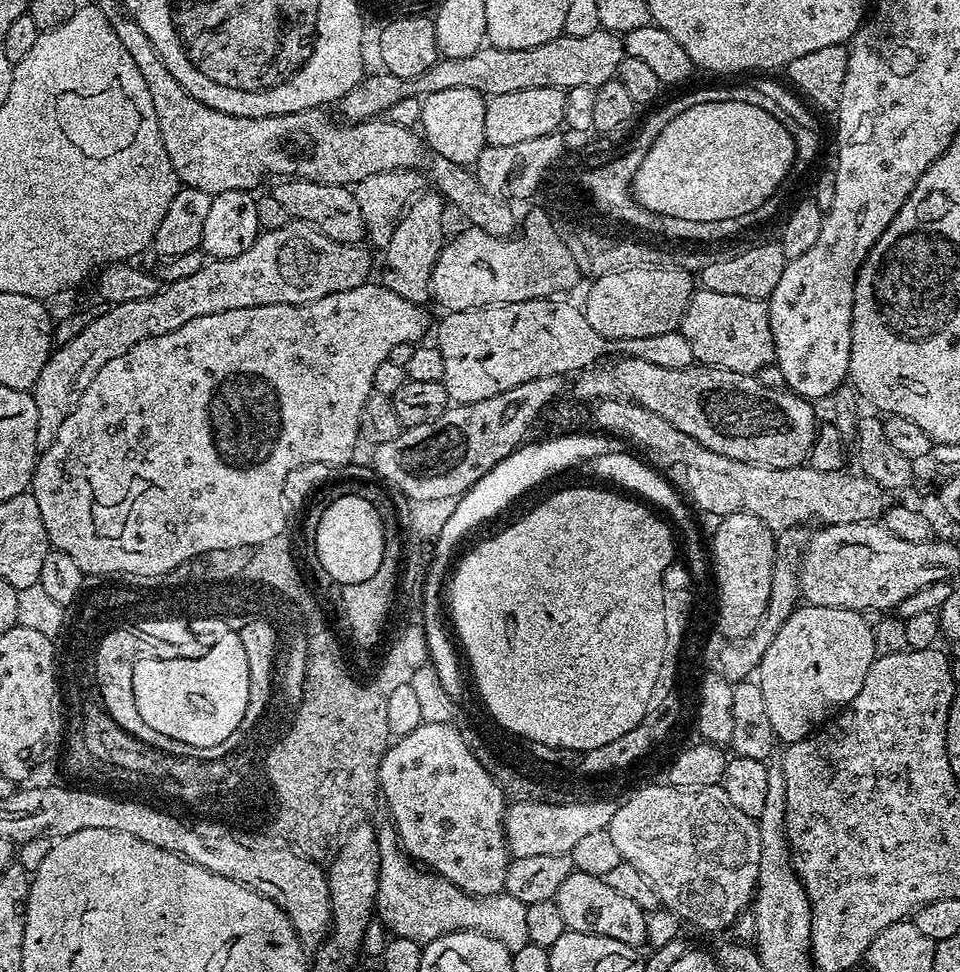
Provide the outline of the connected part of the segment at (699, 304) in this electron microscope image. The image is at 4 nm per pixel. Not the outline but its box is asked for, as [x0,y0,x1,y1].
[678,287,773,374]

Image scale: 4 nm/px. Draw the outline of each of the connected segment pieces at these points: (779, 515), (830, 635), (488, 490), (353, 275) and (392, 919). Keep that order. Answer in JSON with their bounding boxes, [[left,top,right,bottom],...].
[[642,431,882,532],[758,604,878,745],[428,436,560,573],[30,219,372,450],[374,822,529,953]]

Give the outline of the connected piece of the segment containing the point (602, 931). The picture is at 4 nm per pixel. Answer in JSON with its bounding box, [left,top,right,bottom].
[554,870,648,949]

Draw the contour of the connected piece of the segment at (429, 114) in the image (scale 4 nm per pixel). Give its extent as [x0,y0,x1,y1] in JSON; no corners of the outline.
[419,88,486,166]

